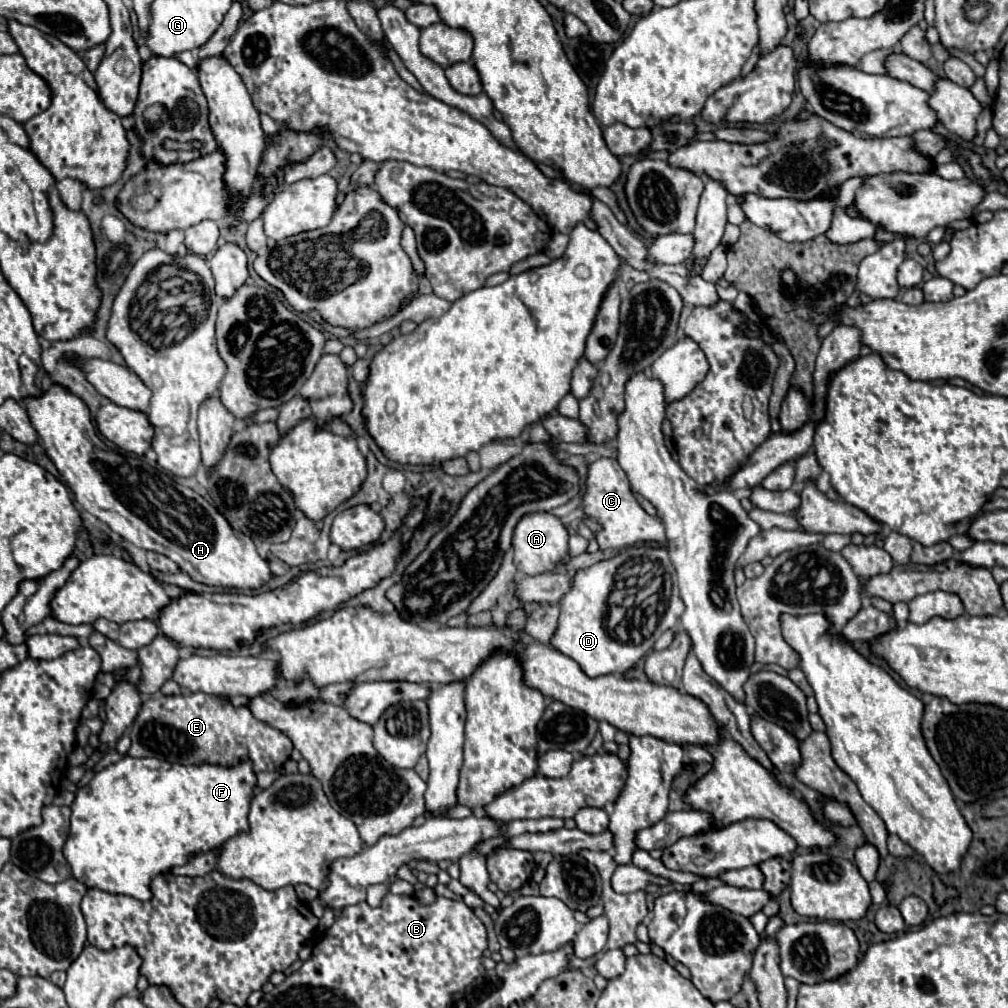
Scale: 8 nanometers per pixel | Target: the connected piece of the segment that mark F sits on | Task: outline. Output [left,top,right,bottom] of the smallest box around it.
[64,758,256,900]

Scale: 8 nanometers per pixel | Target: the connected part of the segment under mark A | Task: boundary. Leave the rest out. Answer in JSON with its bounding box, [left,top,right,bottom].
[512,512,568,576]

